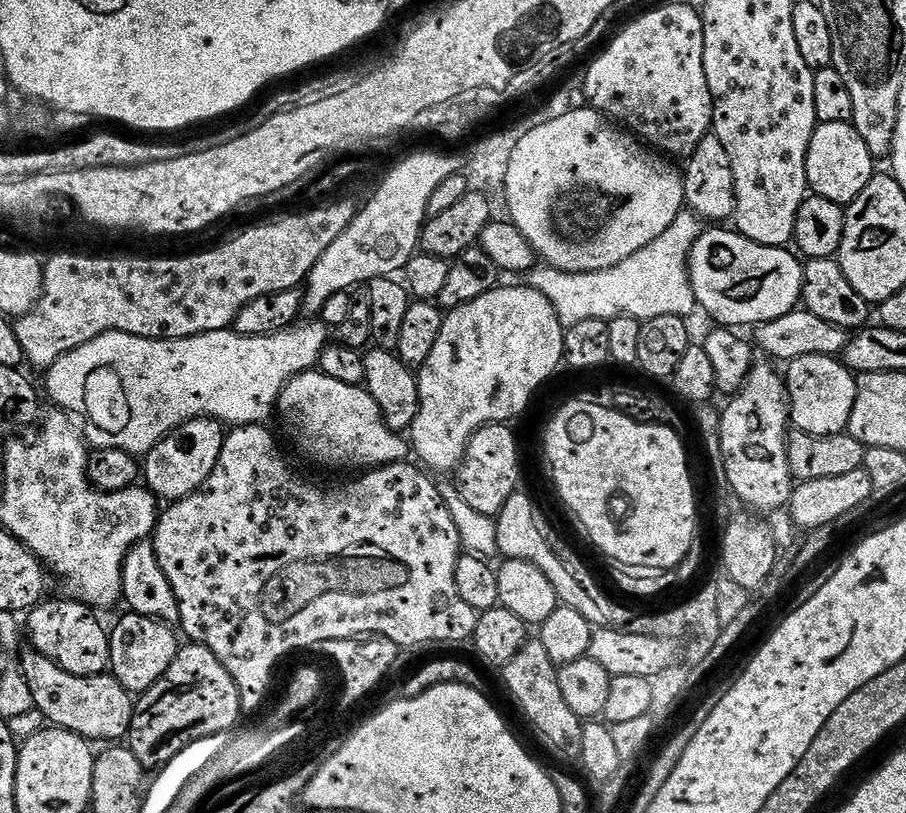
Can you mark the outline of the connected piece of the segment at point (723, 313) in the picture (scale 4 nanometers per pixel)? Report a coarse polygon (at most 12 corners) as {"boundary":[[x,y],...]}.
{"boundary":[[739,229],[693,242],[693,290],[719,327],[797,309],[803,263]]}

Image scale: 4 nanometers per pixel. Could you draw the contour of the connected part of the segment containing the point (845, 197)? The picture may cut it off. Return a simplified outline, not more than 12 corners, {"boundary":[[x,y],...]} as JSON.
{"boundary":[[817,123],[806,156],[819,199],[867,193],[874,157],[851,123]]}

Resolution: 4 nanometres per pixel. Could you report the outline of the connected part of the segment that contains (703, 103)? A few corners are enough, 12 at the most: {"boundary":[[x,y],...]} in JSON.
{"boundary":[[664,4],[586,73],[668,156],[712,128],[704,18]]}

